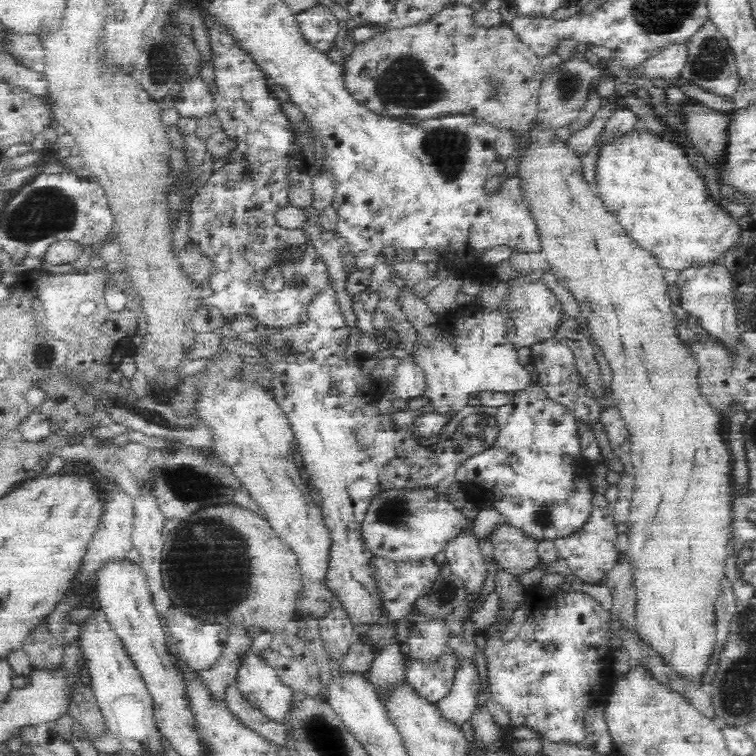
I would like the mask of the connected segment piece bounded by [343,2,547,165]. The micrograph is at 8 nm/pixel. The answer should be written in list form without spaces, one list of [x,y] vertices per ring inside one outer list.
[[[457,2],[452,6],[447,4],[437,16],[422,21],[421,24],[409,25],[405,28],[380,29],[373,38],[370,38],[364,43],[358,43],[352,54],[345,60],[345,64],[343,65],[344,81],[348,92],[356,99],[356,102],[363,104],[376,114],[384,114],[386,116],[393,116],[394,118],[408,116],[413,117],[414,120],[419,122],[444,115],[451,115],[452,113],[460,113],[477,116],[482,120],[488,121],[490,124],[496,125],[501,130],[516,132],[522,140],[520,140],[520,146],[506,159],[506,162],[510,165],[520,160],[524,152],[528,150],[528,146],[530,146],[531,130],[537,124],[539,88],[542,82],[544,82],[547,69],[540,67],[539,58],[534,55],[523,41],[519,40],[519,37],[511,30],[508,21],[503,25],[486,28],[476,25],[474,14],[474,7],[468,7]]]

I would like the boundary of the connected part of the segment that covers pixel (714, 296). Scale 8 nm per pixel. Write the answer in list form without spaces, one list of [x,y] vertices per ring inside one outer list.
[[[712,263],[708,266],[690,267],[682,272],[675,283],[680,294],[680,314],[694,326],[705,333],[719,338],[723,344],[732,346],[741,330],[736,324],[736,307],[732,294],[731,278],[728,269],[722,264]]]

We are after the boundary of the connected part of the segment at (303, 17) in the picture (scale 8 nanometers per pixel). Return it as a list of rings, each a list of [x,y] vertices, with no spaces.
[[[320,3],[296,15],[296,23],[304,39],[316,51],[322,53],[335,48],[338,22],[332,12]]]

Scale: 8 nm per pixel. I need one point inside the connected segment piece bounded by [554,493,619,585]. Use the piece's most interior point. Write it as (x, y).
(590, 552)

